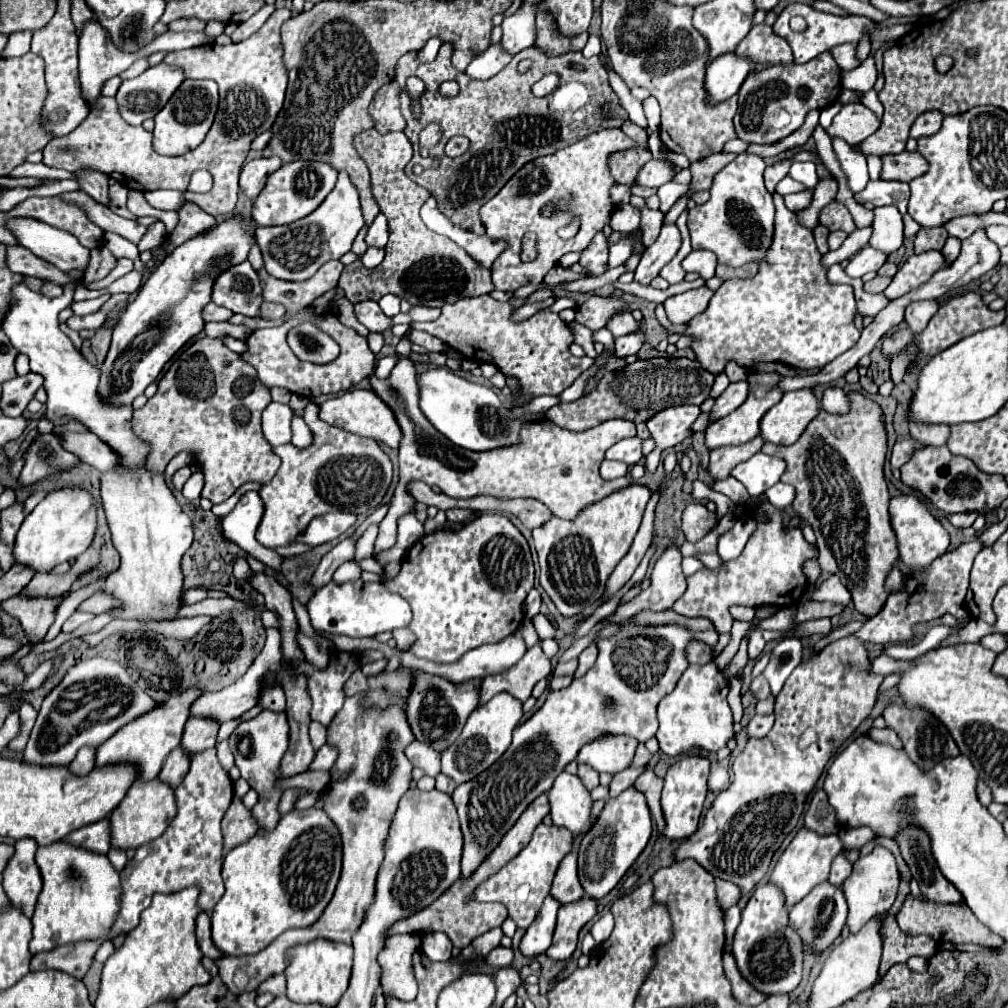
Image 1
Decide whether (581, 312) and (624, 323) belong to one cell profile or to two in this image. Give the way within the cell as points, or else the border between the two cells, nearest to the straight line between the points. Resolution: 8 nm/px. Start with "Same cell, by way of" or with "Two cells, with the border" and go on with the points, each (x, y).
Two cells, with the border (605, 327), (607, 320), (612, 315), (615, 315), (619, 312), (624, 312), (627, 309)

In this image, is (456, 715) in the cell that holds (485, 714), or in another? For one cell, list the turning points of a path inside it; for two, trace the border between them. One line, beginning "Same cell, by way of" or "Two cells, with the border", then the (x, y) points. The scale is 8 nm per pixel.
Two cells, with the border (441, 754), (461, 735), (470, 713), (479, 704)

